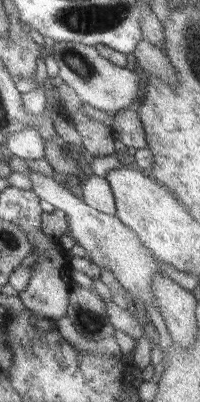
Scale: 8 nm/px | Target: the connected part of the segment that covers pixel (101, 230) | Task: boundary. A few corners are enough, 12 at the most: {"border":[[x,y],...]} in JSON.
{"border":[[25,172],[68,220],[85,256],[153,304],[166,266],[115,215],[86,206],[58,178]]}

